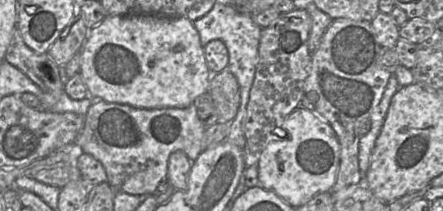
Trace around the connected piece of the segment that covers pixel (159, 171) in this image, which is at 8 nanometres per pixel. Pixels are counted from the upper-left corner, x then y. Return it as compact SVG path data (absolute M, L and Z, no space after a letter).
M93 98L75 144L103 164L112 189L132 195L154 195L160 182L167 178L171 153L183 151L194 162L202 152L206 130L194 104L187 108L143 109Z

